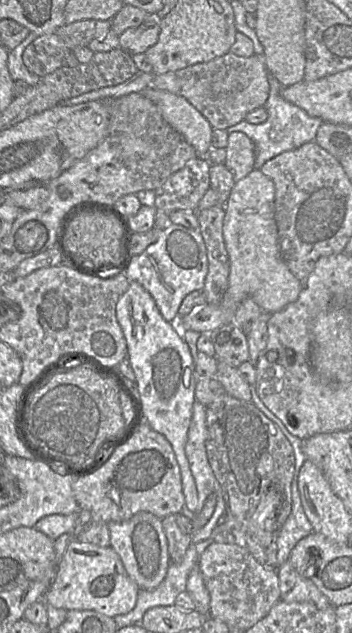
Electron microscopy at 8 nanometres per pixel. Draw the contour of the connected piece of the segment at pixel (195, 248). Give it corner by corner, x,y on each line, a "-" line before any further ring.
171,223
161,231
159,238
150,244
141,254
129,254
125,264
127,279
138,282
153,297
163,318
171,322
178,315
182,300
192,291
202,290
208,272
208,257
206,245
200,230
186,228
182,225

